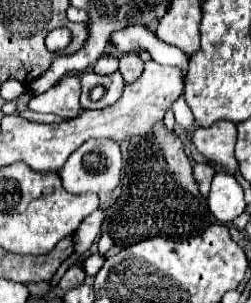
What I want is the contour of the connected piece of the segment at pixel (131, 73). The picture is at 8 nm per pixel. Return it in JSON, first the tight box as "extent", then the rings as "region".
{"extent":[119,54,143,84],"region":[[[123,54],[119,58],[119,72],[127,84],[135,82],[143,72],[143,60],[137,54]]]}

